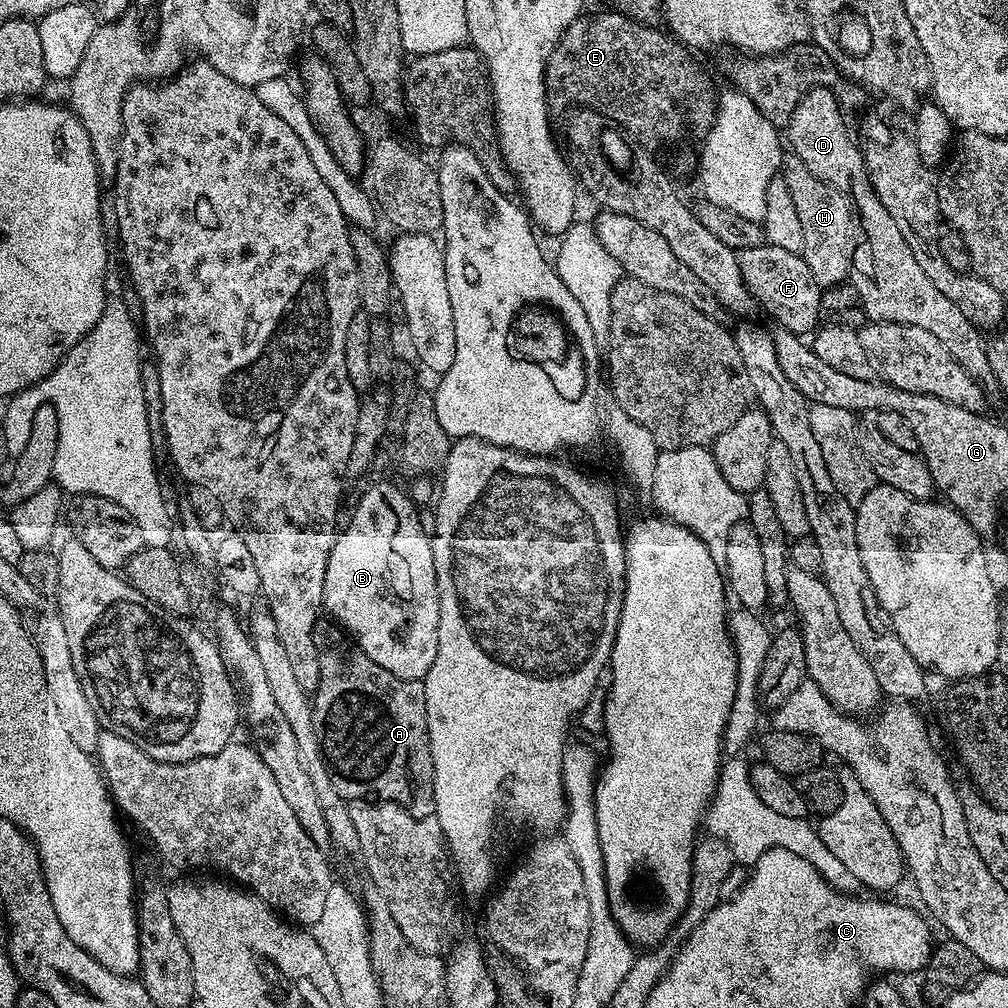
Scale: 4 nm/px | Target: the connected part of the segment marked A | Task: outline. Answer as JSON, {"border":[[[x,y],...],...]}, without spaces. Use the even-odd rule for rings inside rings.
{"border":[[[317,619],[312,630],[314,646],[318,650],[320,677],[310,703],[316,744],[330,782],[334,782],[334,790],[338,790],[345,802],[387,802],[399,804],[418,818],[433,815],[436,807],[423,680],[398,678],[398,674],[382,670],[382,666],[368,658],[331,619],[324,619]]]}

